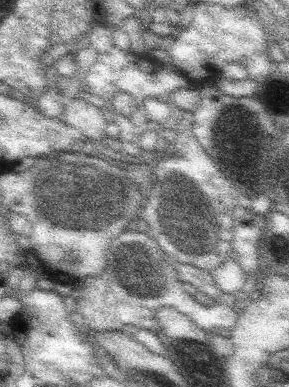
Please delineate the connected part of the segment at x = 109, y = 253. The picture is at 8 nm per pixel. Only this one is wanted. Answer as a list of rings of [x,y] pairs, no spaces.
[[[124,231],[120,233],[120,237],[112,239],[106,249],[106,269],[96,277],[80,279],[80,283],[84,285],[84,289],[76,305],[78,313],[84,319],[84,329],[90,329],[92,333],[116,333],[122,327],[136,327],[142,331],[158,333],[160,325],[154,315],[162,307],[172,307],[176,313],[190,317],[192,323],[206,333],[214,327],[232,331],[234,323],[240,317],[240,313],[234,311],[234,305],[240,305],[236,295],[222,293],[218,303],[212,303],[212,307],[204,307],[196,301],[194,295],[188,295],[178,279],[178,273],[174,271],[174,263],[166,257],[158,241],[152,241],[148,235],[138,231]]]

